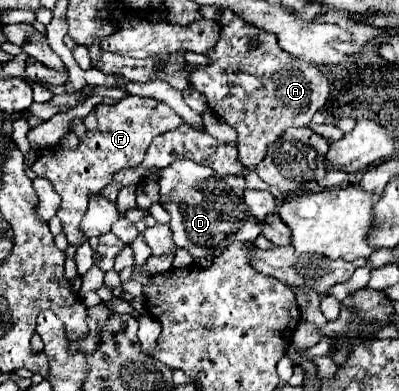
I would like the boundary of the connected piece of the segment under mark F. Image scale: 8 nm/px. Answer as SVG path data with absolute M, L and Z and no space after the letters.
M132 94L118 100L116 104L98 104L94 112L98 116L100 134L88 132L86 138L80 140L80 146L76 150L62 150L60 146L44 150L32 164L36 176L50 180L54 184L54 190L62 198L58 218L62 220L62 228L68 242L74 246L88 242L88 238L80 230L80 222L88 208L88 194L100 192L106 184L110 184L114 172L138 166L144 160L146 150L156 136L174 130L182 124L182 118L164 102Z

